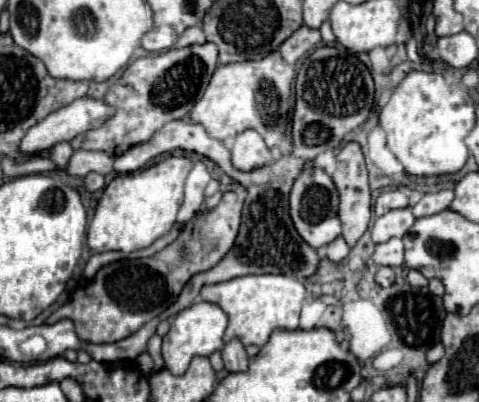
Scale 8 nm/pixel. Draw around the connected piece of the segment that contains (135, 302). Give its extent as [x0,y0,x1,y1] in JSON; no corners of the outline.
[47,192,243,344]

